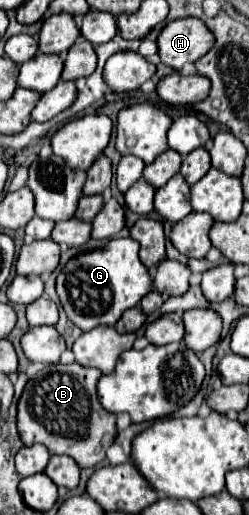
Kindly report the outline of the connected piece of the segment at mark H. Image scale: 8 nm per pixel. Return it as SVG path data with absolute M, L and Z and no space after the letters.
M180 18L168 22L158 36L160 58L176 72L180 72L184 64L192 64L208 54L214 42L214 34L210 34L200 18Z

